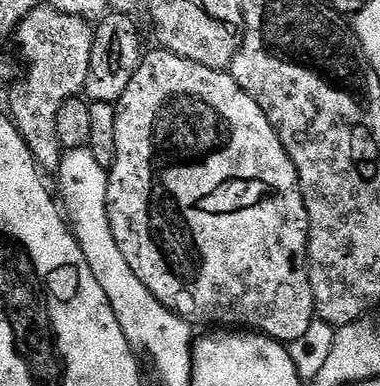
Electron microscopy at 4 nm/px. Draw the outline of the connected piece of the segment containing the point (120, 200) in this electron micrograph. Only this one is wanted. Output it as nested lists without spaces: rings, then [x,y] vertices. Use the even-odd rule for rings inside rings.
[[[154,47],[151,53],[149,50],[149,52],[143,56],[139,69],[135,75],[132,76],[132,81],[128,83],[127,90],[124,91],[123,97],[118,100],[116,108],[116,155],[114,165],[108,170],[107,215],[108,219],[110,219],[114,217],[114,213],[118,213],[118,234],[115,235],[115,241],[119,244],[124,259],[128,261],[128,265],[132,271],[135,272],[136,279],[140,279],[140,283],[152,293],[164,308],[170,309],[176,316],[182,317],[183,320],[189,322],[191,326],[199,327],[198,325],[210,325],[206,327],[237,327],[239,330],[260,333],[263,337],[271,337],[272,340],[283,343],[300,340],[301,337],[309,331],[310,324],[315,324],[316,321],[312,287],[306,274],[306,242],[310,240],[310,220],[308,219],[308,211],[304,207],[304,197],[299,183],[299,173],[296,171],[294,161],[288,155],[288,151],[284,151],[284,147],[280,143],[280,139],[276,135],[276,131],[272,127],[268,115],[264,115],[264,111],[256,103],[256,99],[252,99],[252,95],[248,95],[242,90],[240,83],[236,83],[236,79],[229,71],[209,69],[200,63],[192,63],[192,59],[184,59],[180,55],[170,53],[167,49]]]

